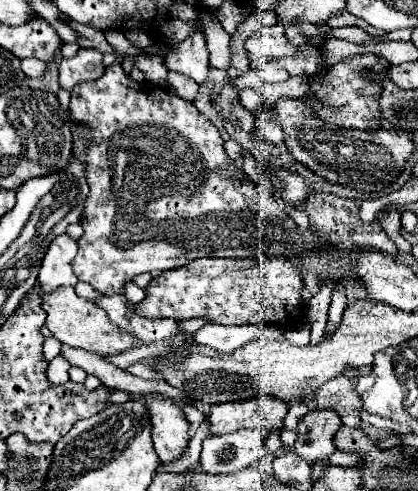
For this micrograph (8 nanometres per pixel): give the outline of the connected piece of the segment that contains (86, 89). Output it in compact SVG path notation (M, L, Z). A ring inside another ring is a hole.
M110 66L104 76L100 76L94 82L82 82L78 84L78 88L74 88L72 100L70 100L70 116L74 122L84 122L92 128L92 142L88 144L88 148L80 146L76 148L78 158L82 158L88 166L86 166L86 180L90 184L90 192L84 204L84 214L82 214L82 228L84 234L78 240L78 254L72 260L72 268L78 280L88 282L94 290L98 290L104 296L112 296L112 294L120 294L122 286L126 282L130 282L134 276L142 274L142 272L164 272L164 270L172 270L172 268L180 268L184 264L188 264L190 260L202 258L202 256L218 256L218 258L248 258L248 256L256 256L256 254L302 254L306 250L314 250L316 248L316 238L312 236L312 232L308 230L306 234L298 232L294 220L290 216L286 216L286 210L282 210L282 206L268 194L268 192L256 192L254 184L246 184L246 180L236 180L234 178L234 168L230 168L230 164L226 164L226 152L222 148L224 140L220 136L220 130L204 116L198 112L198 108L194 104L186 104L182 98L173 96L168 90L152 83L134 82L130 80L130 76L124 74L122 66Z

